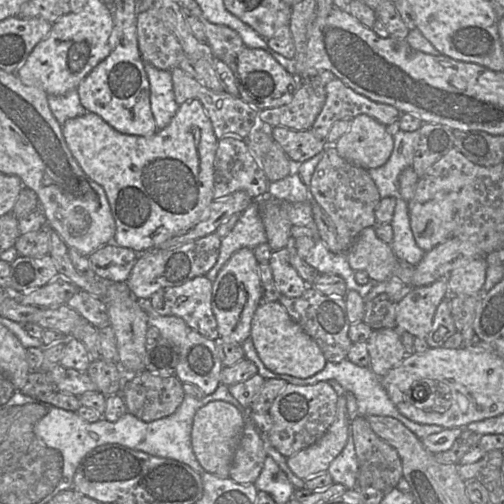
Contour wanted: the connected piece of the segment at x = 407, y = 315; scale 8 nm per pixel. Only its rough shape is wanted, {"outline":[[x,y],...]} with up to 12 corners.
{"outline":[[446,278],[409,287],[395,329],[426,338],[447,295]]}

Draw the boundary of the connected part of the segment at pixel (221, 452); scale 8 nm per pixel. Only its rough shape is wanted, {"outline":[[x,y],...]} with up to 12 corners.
{"outline":[[212,401],[195,414],[191,444],[204,470],[228,479],[242,413]]}

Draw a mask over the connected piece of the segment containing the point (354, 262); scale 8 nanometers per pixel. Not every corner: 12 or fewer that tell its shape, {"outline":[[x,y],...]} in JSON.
{"outline":[[373,226],[360,233],[345,255],[353,270],[377,283],[392,276],[391,245]]}

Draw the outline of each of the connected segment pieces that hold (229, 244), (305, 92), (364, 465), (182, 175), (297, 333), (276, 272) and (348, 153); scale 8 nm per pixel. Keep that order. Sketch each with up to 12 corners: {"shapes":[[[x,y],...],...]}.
{"shapes":[[[252,201],[232,230],[221,238],[212,282],[241,248],[267,241],[259,201]],[[303,79],[291,101],[259,110],[271,127],[309,130],[326,101],[321,80]],[[366,416],[350,423],[359,469],[387,493],[403,478],[395,448]],[[201,102],[151,136],[98,114],[62,133],[105,190],[109,244],[137,253],[214,201],[219,139]],[[279,301],[260,303],[250,338],[276,374],[308,378],[327,364]],[[287,247],[269,265],[283,296],[300,297],[309,286],[291,264]],[[362,114],[332,145],[369,170],[388,161],[394,139]]]}

